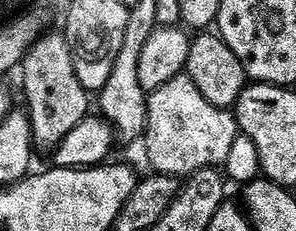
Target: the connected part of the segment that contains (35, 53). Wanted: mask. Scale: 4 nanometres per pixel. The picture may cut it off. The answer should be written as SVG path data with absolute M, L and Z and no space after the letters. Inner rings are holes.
M42 35L29 47L29 52L20 64L21 84L25 87L25 100L29 103L27 115L33 127L33 143L38 149L61 147L67 134L75 130L85 117L90 115L91 94L79 82L75 74L75 62L71 58L69 44L64 35Z

